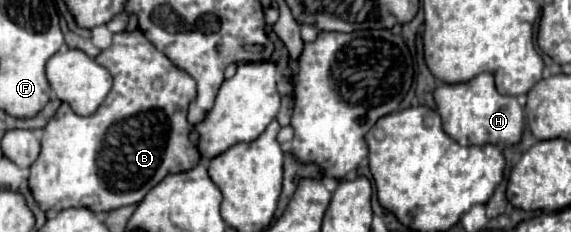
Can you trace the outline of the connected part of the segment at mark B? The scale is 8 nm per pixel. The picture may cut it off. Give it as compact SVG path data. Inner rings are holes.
M137 29L133 33L113 35L109 49L101 51L95 61L109 69L113 75L113 87L101 107L93 115L77 115L73 109L59 107L51 117L41 137L41 153L31 165L29 187L41 209L61 211L69 207L87 207L93 213L113 211L123 205L139 203L165 175L183 173L193 169L201 161L201 153L191 143L189 133L195 129L187 121L187 107L195 99L195 81L155 49L151 41Z

